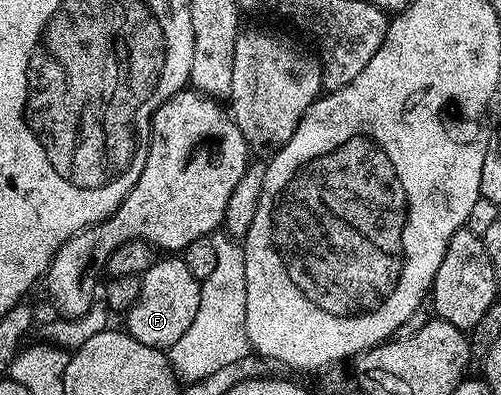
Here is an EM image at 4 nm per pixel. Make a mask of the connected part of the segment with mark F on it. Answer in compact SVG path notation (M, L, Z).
M165 256L154 261L152 268L141 278L139 300L124 315L124 329L139 344L147 344L147 348L168 351L170 346L191 328L191 320L195 320L195 312L199 308L199 292L201 284L191 271L187 269L184 257Z

